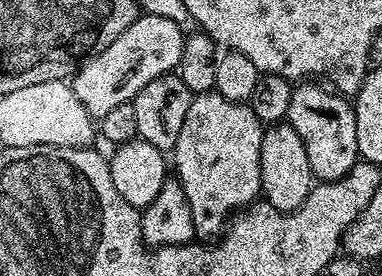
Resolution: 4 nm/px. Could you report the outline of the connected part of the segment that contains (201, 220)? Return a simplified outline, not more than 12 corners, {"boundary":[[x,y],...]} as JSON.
{"boundary":[[194,96],[171,151],[198,238],[261,197],[261,120]]}

